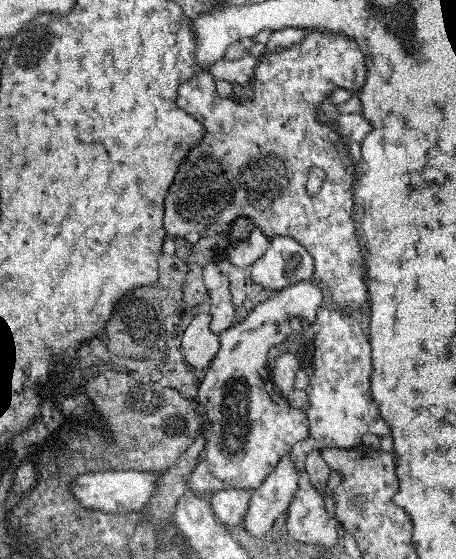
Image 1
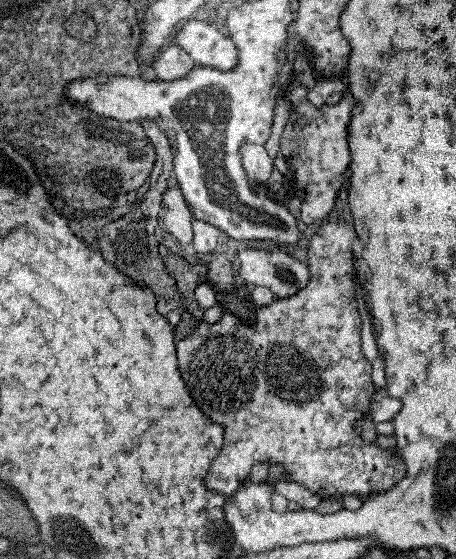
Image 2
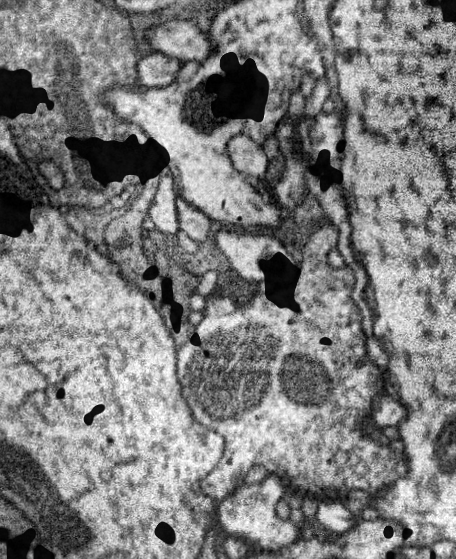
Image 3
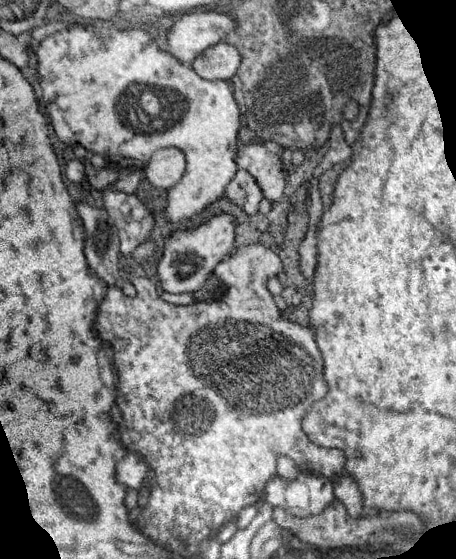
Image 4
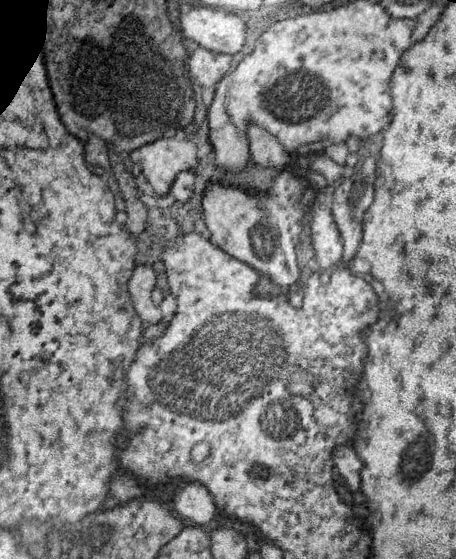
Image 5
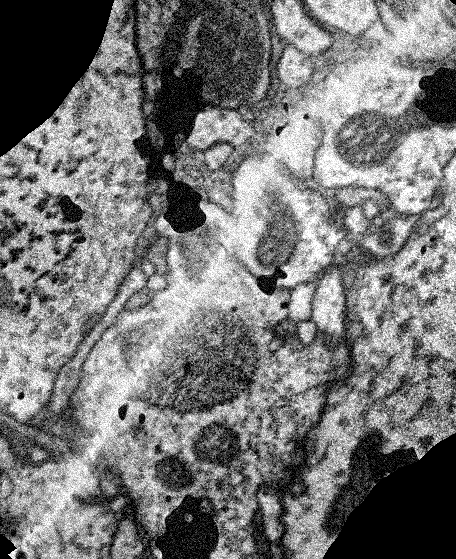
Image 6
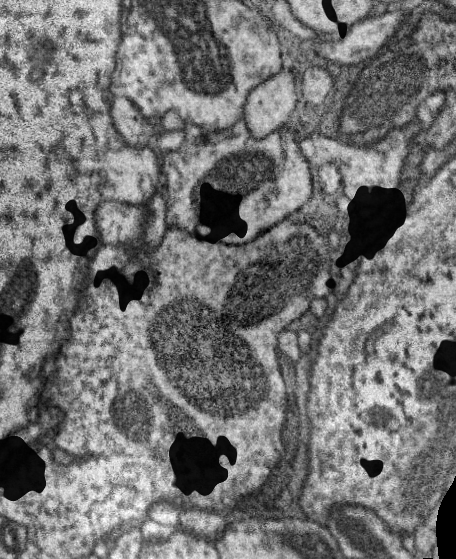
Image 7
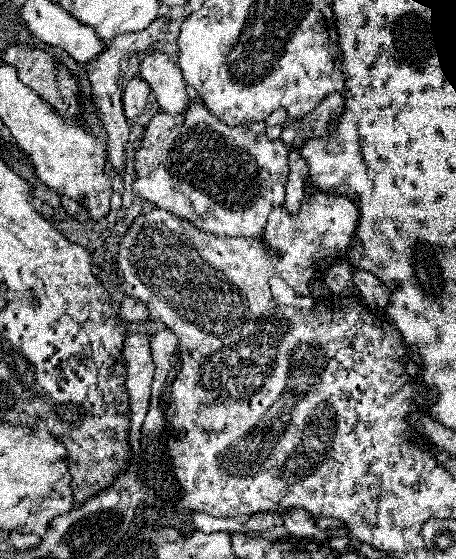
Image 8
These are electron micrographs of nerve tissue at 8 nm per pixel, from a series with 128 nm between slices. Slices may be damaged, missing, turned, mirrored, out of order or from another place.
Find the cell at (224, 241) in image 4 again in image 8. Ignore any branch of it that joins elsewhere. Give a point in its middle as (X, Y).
(224, 179)

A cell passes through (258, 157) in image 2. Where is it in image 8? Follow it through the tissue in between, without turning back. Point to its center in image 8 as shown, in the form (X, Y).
(159, 73)

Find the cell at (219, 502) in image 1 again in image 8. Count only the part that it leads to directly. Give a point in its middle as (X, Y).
(134, 97)

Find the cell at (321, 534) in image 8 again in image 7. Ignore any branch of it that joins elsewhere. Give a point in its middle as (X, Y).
(166, 514)

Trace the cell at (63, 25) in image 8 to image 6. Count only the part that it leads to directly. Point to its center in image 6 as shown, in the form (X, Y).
(290, 22)

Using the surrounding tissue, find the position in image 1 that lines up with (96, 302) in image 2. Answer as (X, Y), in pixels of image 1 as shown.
(95, 283)

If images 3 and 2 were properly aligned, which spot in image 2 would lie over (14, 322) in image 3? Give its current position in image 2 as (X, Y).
(14, 319)

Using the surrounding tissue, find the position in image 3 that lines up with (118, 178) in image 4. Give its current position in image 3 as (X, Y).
(285, 141)

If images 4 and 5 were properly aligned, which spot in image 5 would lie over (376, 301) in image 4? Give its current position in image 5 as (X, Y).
(82, 316)

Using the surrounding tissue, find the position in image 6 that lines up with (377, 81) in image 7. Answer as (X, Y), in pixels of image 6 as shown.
(243, 26)

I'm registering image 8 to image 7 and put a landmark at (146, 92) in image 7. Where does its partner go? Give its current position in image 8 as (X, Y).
(309, 92)

